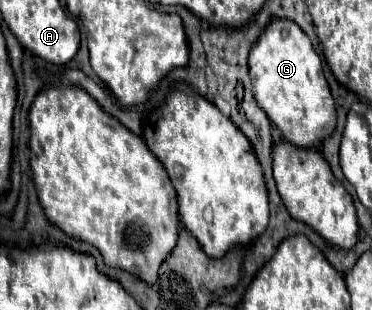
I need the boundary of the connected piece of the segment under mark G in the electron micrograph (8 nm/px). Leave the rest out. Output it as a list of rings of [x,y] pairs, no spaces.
[[[274,20],[266,26],[262,36],[254,42],[248,54],[248,70],[252,78],[252,94],[256,104],[266,112],[268,120],[282,132],[284,140],[296,148],[316,148],[336,128],[336,108],[326,78],[322,74],[322,60],[314,52],[310,38],[290,20]]]

